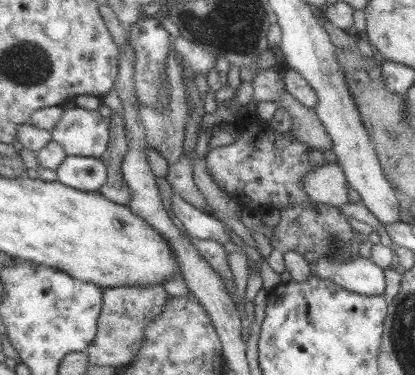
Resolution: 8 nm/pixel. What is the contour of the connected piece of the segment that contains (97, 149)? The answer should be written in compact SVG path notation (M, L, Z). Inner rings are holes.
M68 108L51 132L67 155L101 158L108 151L110 127L98 110Z

